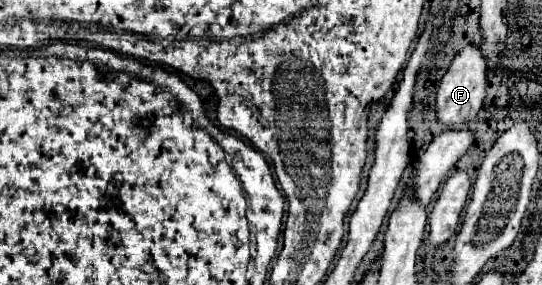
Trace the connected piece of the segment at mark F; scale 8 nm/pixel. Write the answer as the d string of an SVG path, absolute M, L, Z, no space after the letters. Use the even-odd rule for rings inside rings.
M466 47L458 53L442 77L442 83L436 93L436 117L442 125L452 129L454 125L472 121L482 109L482 101L486 95L486 63L478 51L478 47Z

